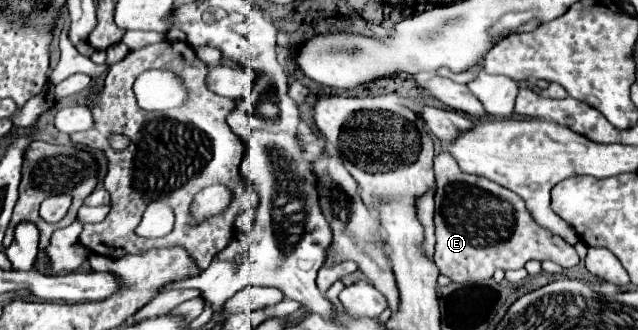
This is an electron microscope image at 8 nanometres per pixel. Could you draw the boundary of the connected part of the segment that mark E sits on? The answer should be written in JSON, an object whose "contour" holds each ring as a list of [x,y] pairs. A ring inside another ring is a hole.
{"contour":[[[442,151],[434,157],[436,178],[436,253],[434,261],[440,273],[456,283],[482,283],[494,275],[496,269],[520,269],[526,261],[554,261],[564,269],[578,265],[578,255],[558,235],[534,223],[524,207],[524,201],[510,189],[478,175],[464,173],[456,159]]]}

